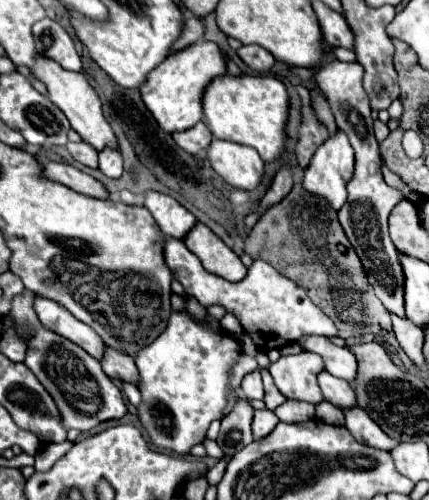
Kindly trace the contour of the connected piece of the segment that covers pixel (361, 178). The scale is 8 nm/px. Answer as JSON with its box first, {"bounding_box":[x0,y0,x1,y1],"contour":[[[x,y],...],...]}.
{"bounding_box":[315,62,407,316],"contour":[[[327,62],[319,66],[315,72],[315,82],[327,100],[335,124],[341,132],[347,134],[353,150],[355,150],[355,176],[347,184],[349,198],[347,204],[339,210],[339,224],[347,238],[351,240],[351,246],[355,248],[369,284],[373,286],[377,298],[383,302],[383,306],[397,314],[405,316],[403,304],[405,304],[405,294],[403,294],[403,282],[405,274],[399,262],[399,252],[391,244],[389,230],[387,230],[387,218],[395,204],[401,200],[407,200],[401,190],[391,188],[385,184],[383,174],[381,174],[381,154],[379,154],[379,142],[373,136],[373,118],[371,118],[371,108],[369,108],[369,98],[367,92],[363,90],[363,66],[357,62]]]}

